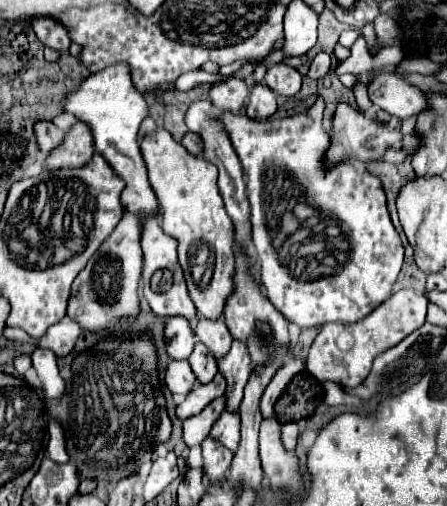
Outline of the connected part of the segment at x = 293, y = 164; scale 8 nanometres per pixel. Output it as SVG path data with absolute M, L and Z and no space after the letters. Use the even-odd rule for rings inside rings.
M318 99L308 111L282 117L268 119L266 123L254 123L248 117L238 115L222 115L222 121L230 133L232 145L240 157L244 175L246 175L246 191L250 201L250 223L252 223L252 243L262 265L262 285L266 287L268 299L272 305L292 323L306 327L324 325L330 321L336 323L356 323L364 319L370 311L374 311L380 303L390 297L392 285L400 273L404 249L400 237L390 221L386 209L386 193L382 181L364 171L360 173L350 163L338 163L334 167L326 167L326 149L330 147L330 131L324 125L324 101ZM296 183L304 187L308 203L318 207L326 215L334 215L342 227L344 241L326 243L324 251L316 255L304 255L300 251L304 241L294 241L292 233L284 229L284 215L294 209L294 191Z

